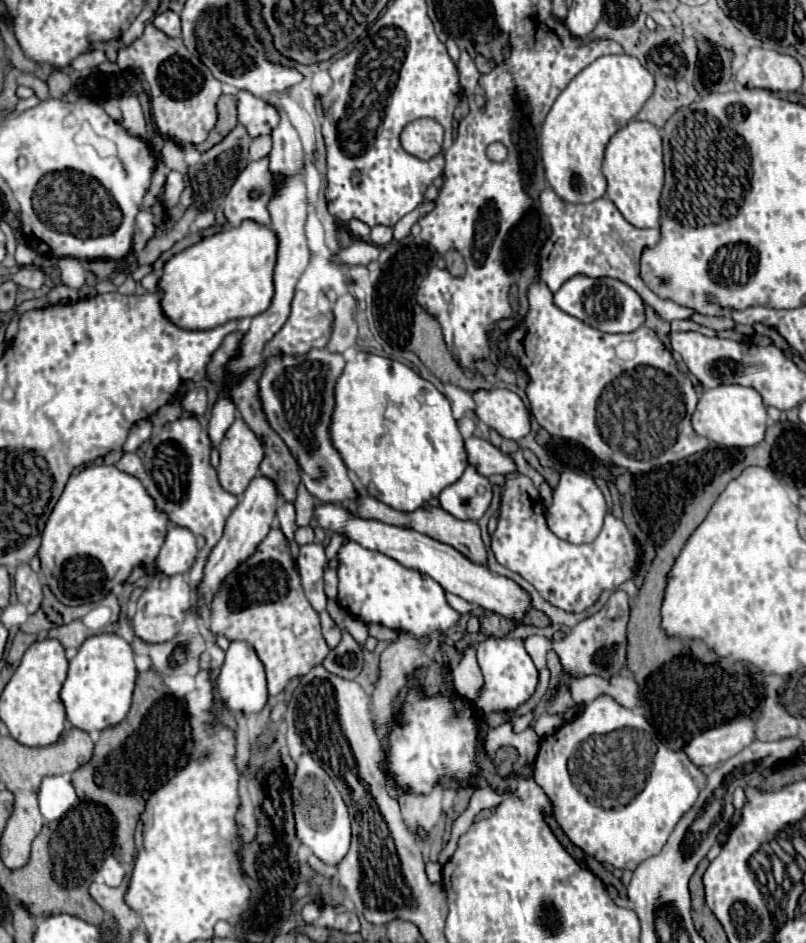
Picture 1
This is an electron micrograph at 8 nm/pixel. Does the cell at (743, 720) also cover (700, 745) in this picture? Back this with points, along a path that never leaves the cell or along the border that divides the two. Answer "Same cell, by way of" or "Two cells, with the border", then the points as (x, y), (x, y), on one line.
Same cell, by way of (727, 742)

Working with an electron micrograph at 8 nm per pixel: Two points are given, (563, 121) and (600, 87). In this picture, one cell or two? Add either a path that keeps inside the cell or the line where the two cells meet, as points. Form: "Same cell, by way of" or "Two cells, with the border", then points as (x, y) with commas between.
Same cell, by way of (581, 110)

